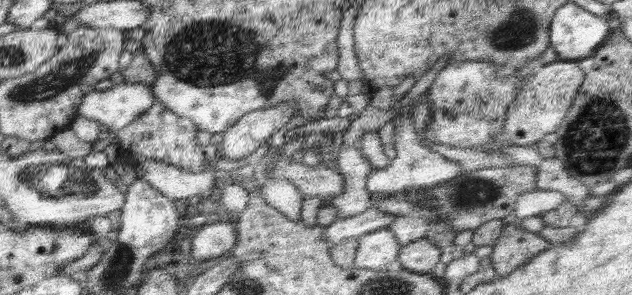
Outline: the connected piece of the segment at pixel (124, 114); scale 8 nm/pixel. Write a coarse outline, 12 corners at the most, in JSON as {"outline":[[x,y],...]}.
{"outline":[[122,82],[89,92],[77,113],[105,132],[127,126],[157,100],[151,87]]}

